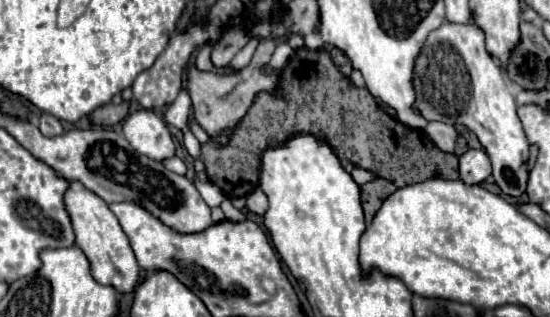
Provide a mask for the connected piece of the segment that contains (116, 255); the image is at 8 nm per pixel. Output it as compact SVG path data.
M69 181L63 201L73 225L75 243L83 249L83 253L91 261L91 271L95 281L103 285L111 285L121 293L133 291L135 285L139 283L139 265L129 245L129 239L123 233L117 217L111 213L109 205L97 193L91 193L87 187L79 185L79 181Z

